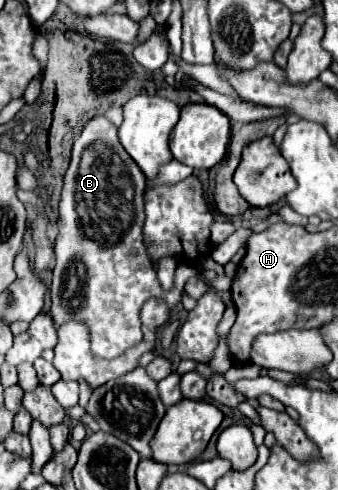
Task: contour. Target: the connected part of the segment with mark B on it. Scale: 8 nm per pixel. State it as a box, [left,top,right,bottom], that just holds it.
[51,116,197,358]

